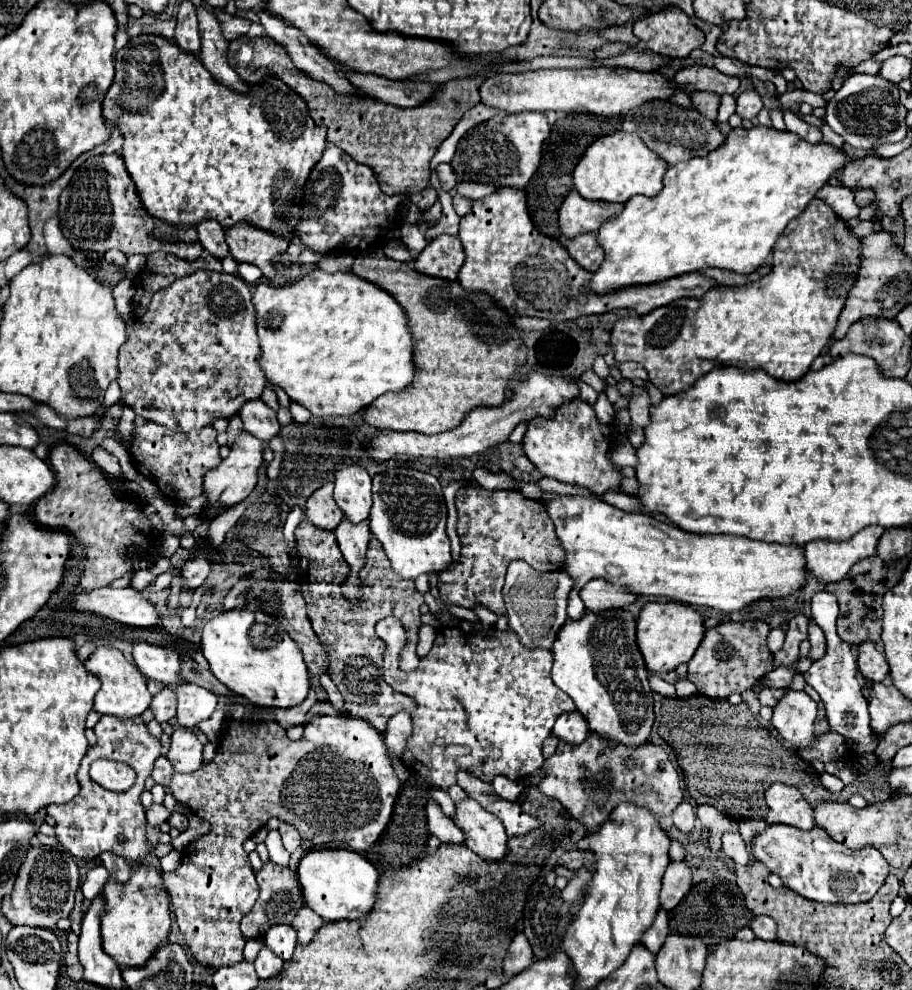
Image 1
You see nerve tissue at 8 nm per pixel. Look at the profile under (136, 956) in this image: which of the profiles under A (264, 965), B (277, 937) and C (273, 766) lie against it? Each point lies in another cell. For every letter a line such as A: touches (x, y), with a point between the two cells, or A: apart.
A: apart
B: apart
C: touches (168, 896)

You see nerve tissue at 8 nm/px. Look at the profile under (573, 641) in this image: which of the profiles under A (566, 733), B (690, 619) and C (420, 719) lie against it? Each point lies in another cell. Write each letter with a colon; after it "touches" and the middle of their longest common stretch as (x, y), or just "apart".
A: touches (585, 720)
B: touches (638, 647)
C: touches (569, 697)

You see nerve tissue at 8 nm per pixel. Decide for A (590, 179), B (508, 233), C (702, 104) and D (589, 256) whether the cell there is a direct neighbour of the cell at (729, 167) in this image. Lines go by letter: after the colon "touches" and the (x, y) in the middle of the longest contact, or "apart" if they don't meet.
A: touches (644, 195)
B: touches (631, 286)
C: apart
D: touches (602, 253)

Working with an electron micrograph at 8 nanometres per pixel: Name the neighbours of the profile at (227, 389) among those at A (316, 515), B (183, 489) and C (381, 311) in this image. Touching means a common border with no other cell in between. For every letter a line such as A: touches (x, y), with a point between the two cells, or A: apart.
A: apart
B: touches (175, 430)
C: touches (257, 337)

